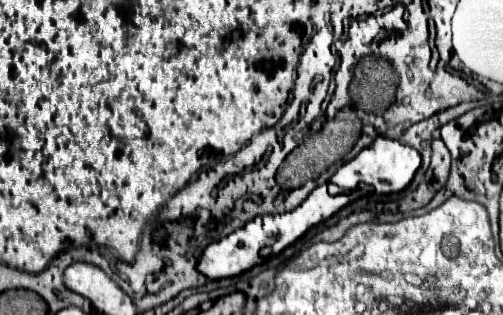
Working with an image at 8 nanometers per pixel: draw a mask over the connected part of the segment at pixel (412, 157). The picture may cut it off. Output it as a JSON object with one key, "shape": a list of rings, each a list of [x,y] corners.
{"shape":[[[379,136],[371,148],[365,148],[361,150],[353,160],[349,160],[347,164],[343,164],[335,174],[333,174],[333,182],[339,186],[339,188],[345,188],[345,196],[349,194],[355,194],[355,186],[359,182],[363,184],[369,184],[373,186],[379,194],[391,194],[391,192],[399,192],[403,190],[413,174],[417,172],[417,168],[421,166],[421,156],[415,148],[407,146],[407,144],[401,144],[399,140],[391,140],[391,138],[383,138]]]}

